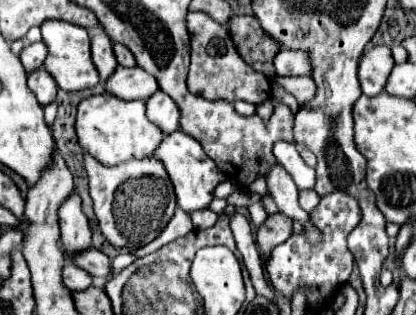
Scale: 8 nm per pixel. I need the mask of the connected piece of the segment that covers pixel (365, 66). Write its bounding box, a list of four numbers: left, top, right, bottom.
[359,46,395,96]

